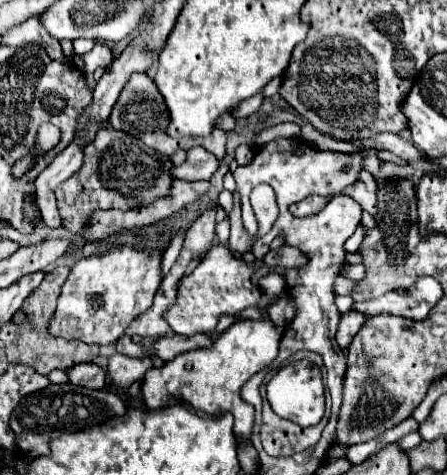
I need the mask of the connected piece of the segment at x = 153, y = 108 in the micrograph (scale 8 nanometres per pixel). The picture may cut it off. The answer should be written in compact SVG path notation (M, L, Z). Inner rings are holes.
M135 74L127 82L127 86L123 88L123 92L121 92L121 96L119 96L119 100L117 100L111 116L109 116L109 122L111 122L113 128L123 130L123 132L127 132L127 134L143 140L145 144L149 144L151 148L155 148L155 150L159 150L159 152L163 152L167 156L171 156L177 148L189 150L193 146L203 146L209 152L213 152L215 156L225 156L227 134L221 128L215 126L215 132L211 132L211 136L207 136L207 138L183 138L183 140L175 140L175 138L171 138L171 136L165 134L165 118L167 118L167 108L163 108L163 98L159 96L153 80L147 74Z

